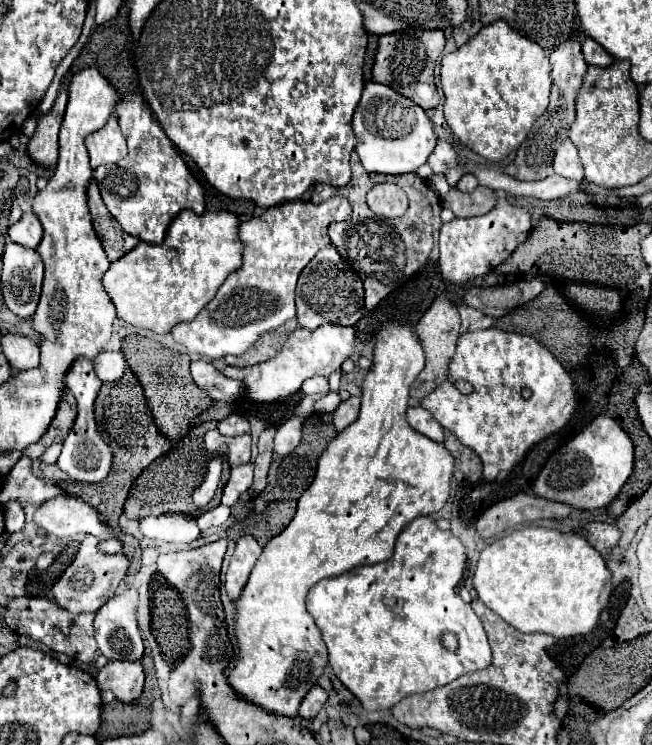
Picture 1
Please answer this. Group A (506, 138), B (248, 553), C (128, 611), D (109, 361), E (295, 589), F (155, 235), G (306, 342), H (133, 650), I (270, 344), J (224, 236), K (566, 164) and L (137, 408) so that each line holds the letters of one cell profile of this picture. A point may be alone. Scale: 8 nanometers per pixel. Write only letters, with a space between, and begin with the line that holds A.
A
B
C H
D
E
F
G
I
J
K
L

